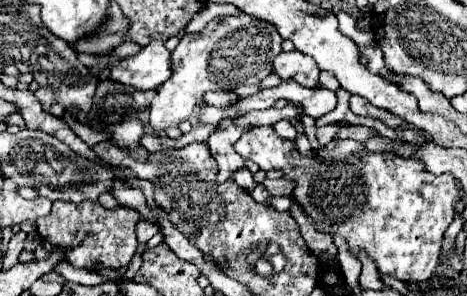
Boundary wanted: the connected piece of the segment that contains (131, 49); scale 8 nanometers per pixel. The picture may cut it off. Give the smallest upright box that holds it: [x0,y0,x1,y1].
[112,41,142,59]

